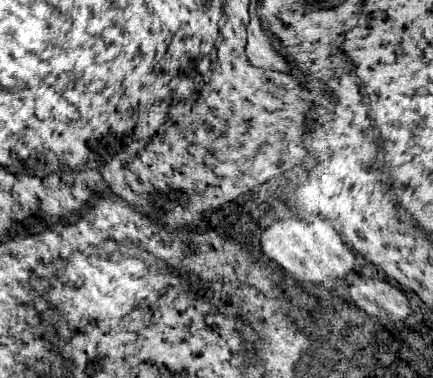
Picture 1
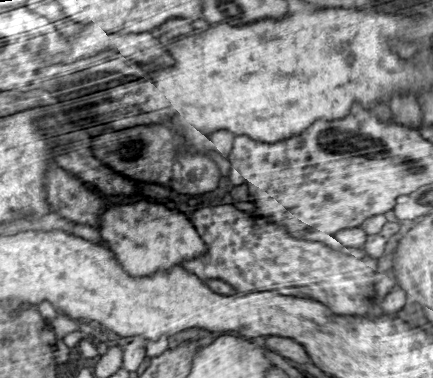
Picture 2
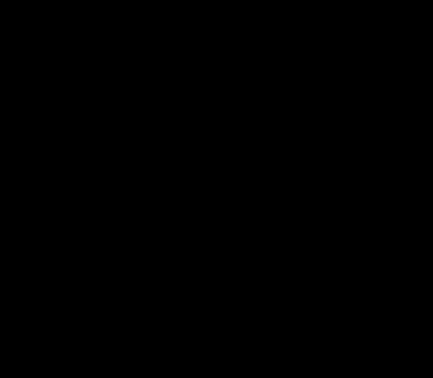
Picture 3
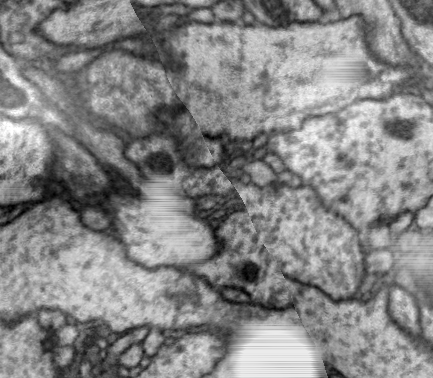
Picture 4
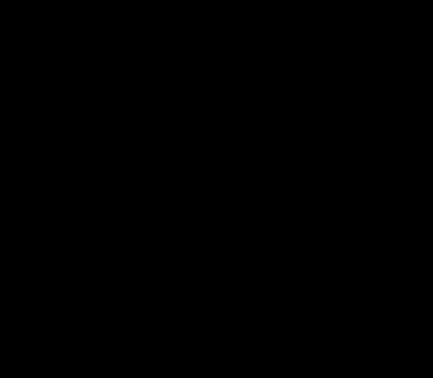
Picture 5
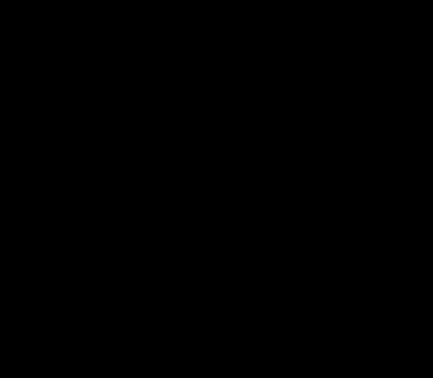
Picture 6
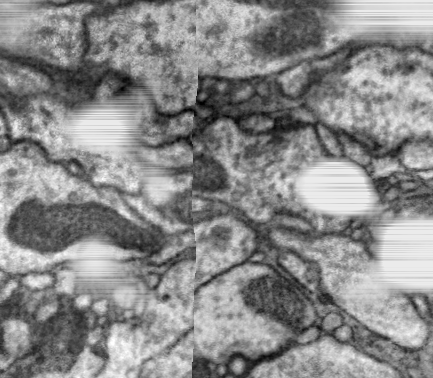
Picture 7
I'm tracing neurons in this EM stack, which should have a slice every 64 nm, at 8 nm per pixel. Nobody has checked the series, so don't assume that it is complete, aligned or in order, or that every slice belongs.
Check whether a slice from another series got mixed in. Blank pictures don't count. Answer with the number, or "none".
1

